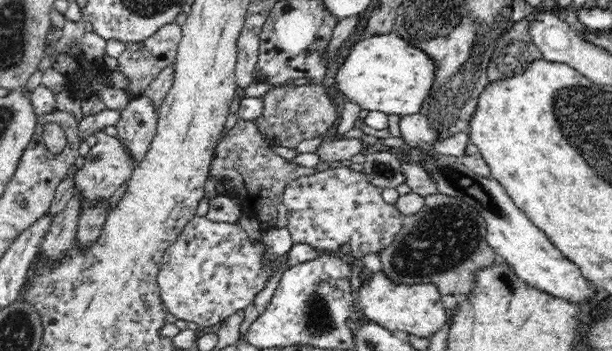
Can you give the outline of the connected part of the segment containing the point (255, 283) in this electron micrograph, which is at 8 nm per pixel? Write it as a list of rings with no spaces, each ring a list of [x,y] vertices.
[[[196,214],[190,218],[186,227],[182,229],[182,233],[179,233],[178,239],[170,245],[162,258],[163,262],[160,264],[156,280],[164,307],[177,319],[194,321],[200,327],[220,324],[226,317],[234,315],[236,311],[242,311],[248,305],[252,305],[255,296],[268,285],[270,277],[274,275],[272,269],[280,267],[282,263],[286,263],[288,268],[294,267],[298,263],[312,261],[319,255],[314,248],[299,243],[293,243],[286,255],[275,258],[266,259],[264,249],[266,249],[264,243],[262,241],[253,243],[248,233],[237,222],[213,222],[206,216]]]

